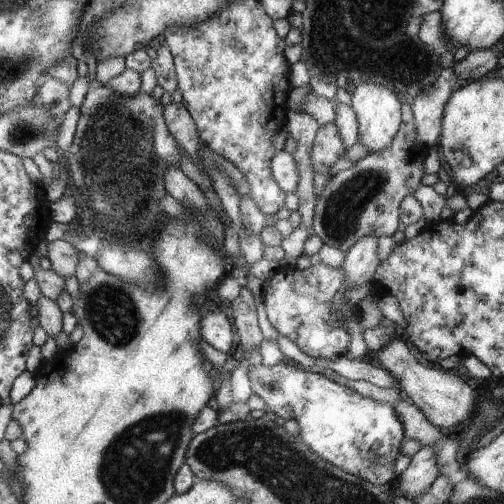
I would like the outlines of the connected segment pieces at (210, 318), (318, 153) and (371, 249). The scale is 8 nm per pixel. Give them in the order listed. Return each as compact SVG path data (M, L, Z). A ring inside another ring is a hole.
M222 311L216 312L216 314L214 312L205 313L202 318L204 318L202 338L210 346L230 357L230 349L232 344L234 344L232 340L235 338L230 320L228 320Z
M334 123L320 125L312 147L314 171L332 176L330 168L346 154L346 144L340 138L338 127Z
M364 236L354 247L346 252L342 270L348 278L348 284L368 284L373 280L374 271L378 268L379 236Z

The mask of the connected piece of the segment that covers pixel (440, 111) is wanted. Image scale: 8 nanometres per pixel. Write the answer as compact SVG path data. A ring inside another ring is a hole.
M443 68L433 86L426 86L418 92L411 106L414 109L416 130L424 146L438 145L448 98L472 80L474 78L460 80L452 68Z

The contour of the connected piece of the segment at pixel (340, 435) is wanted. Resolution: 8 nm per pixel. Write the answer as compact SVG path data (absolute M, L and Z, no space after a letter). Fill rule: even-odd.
M292 362L288 363L278 363L274 368L261 364L248 369L252 390L264 400L270 416L279 421L296 420L299 425L300 439L314 452L320 452L320 456L324 456L324 460L328 460L330 464L348 470L350 474L374 485L392 487L397 479L394 467L401 453L400 442L405 436L404 423L396 414L396 409L388 403L380 404L372 398L366 398L324 375L308 372L298 368Z

